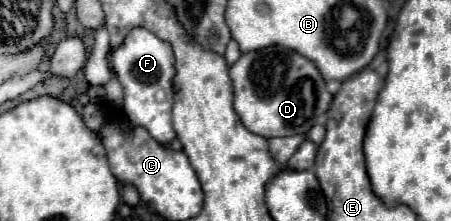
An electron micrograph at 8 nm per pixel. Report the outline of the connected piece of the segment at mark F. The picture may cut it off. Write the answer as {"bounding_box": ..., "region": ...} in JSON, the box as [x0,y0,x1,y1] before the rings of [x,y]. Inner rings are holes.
{"bounding_box":[112,28,176,144],"region":[[[134,28],[124,44],[112,52],[114,54],[114,72],[124,88],[124,114],[134,126],[142,126],[150,136],[168,144],[176,138],[172,128],[172,76],[174,76],[174,54],[168,42],[156,38],[144,28]]]}

